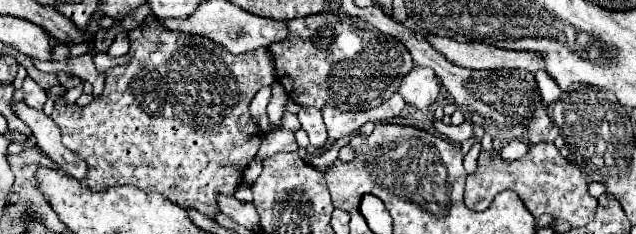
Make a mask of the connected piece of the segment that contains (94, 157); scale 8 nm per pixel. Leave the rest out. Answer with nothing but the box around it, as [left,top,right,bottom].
[51,16,275,218]

